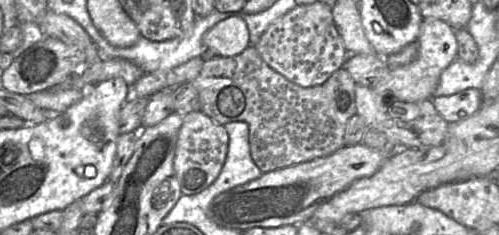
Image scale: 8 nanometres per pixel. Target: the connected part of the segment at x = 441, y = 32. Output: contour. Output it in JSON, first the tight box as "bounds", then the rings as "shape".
{"bounds":[374,19,458,102],"shape":[[[423,19],[418,36],[419,53],[415,61],[396,69],[390,69],[386,77],[374,88],[381,96],[394,95],[404,102],[432,99],[441,73],[450,66],[458,54],[455,30],[446,22],[438,19]]]}

